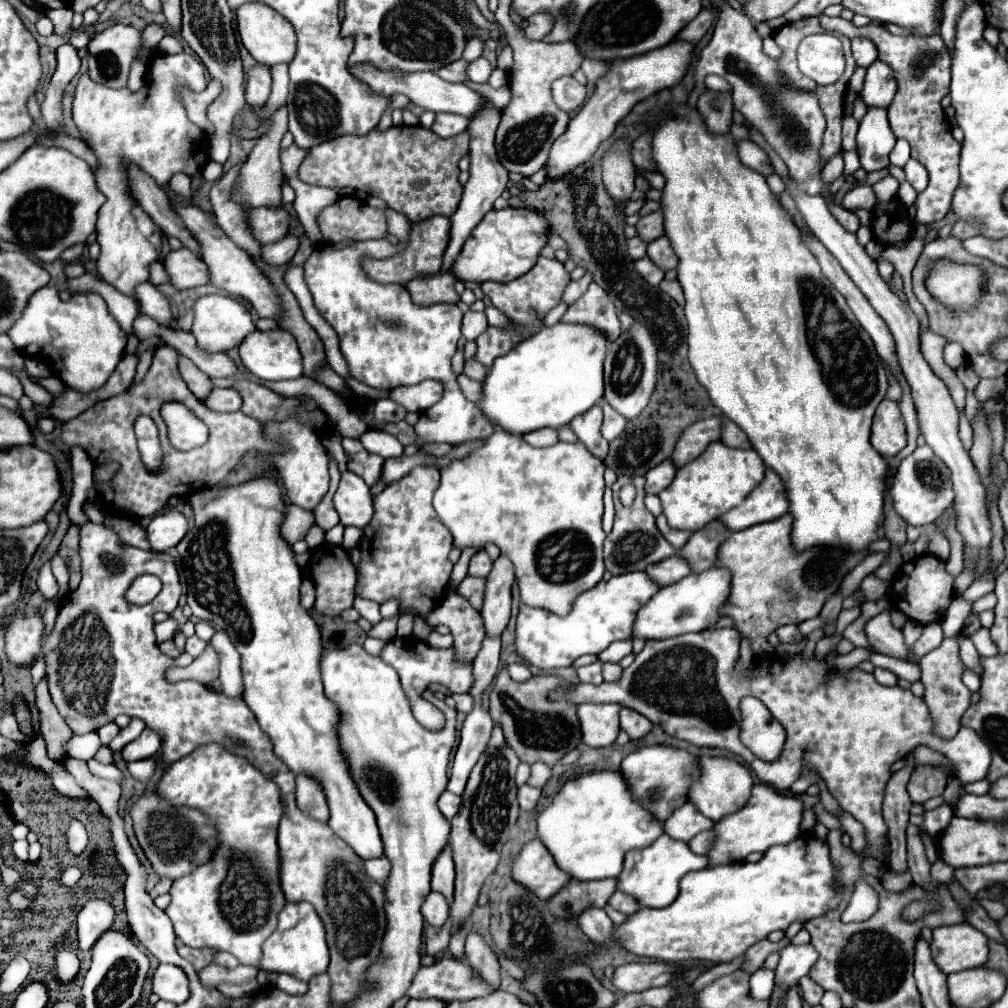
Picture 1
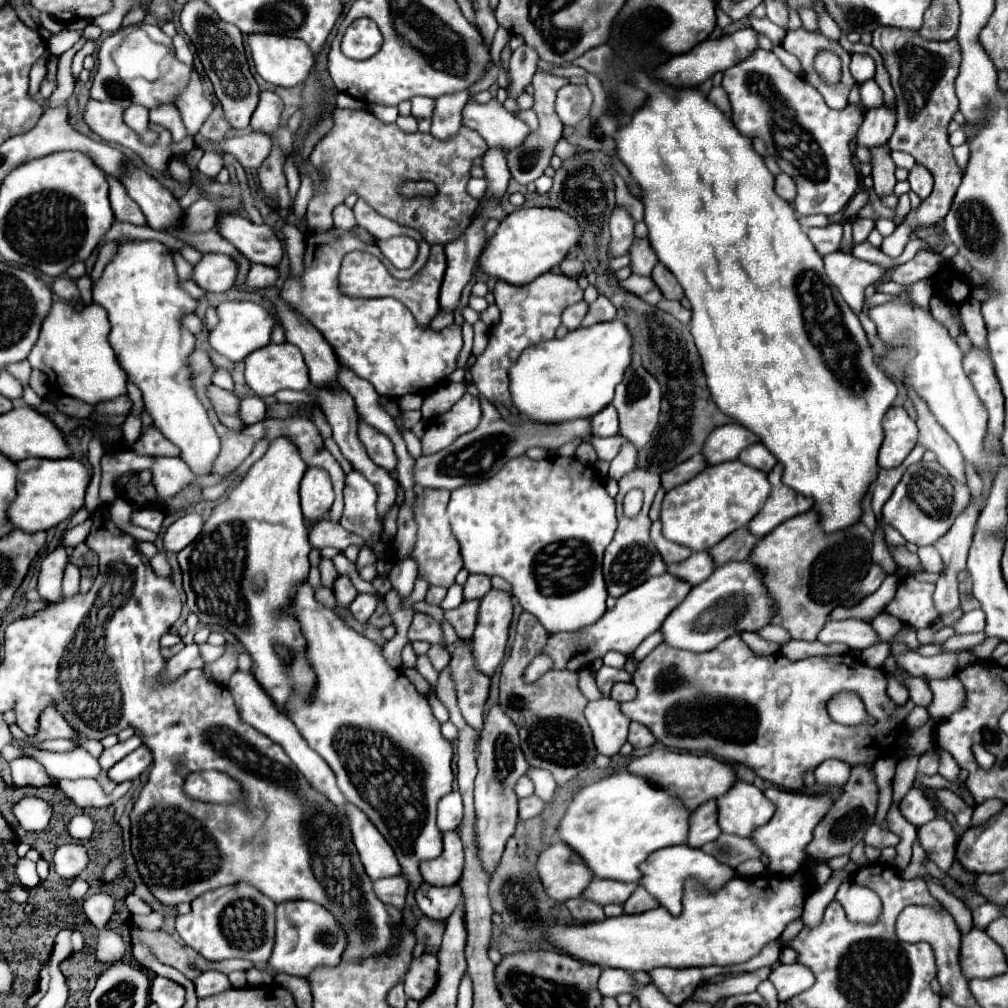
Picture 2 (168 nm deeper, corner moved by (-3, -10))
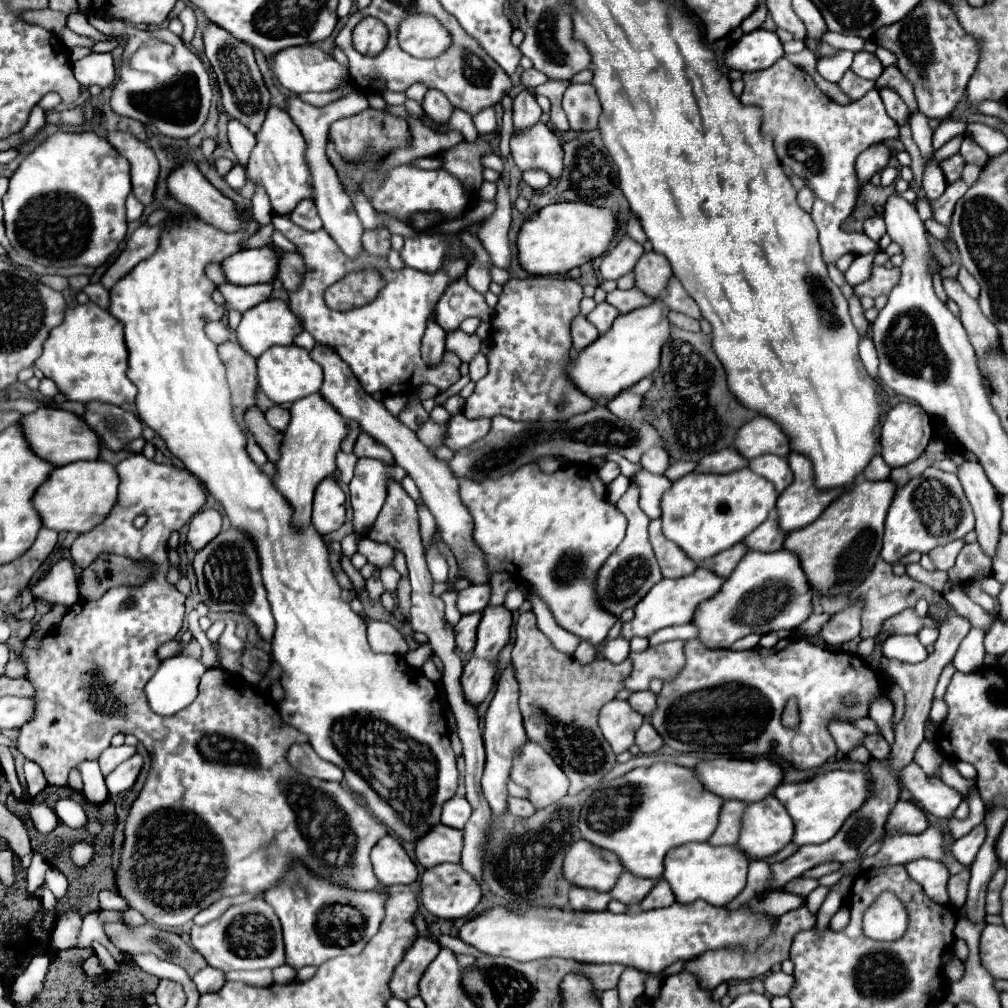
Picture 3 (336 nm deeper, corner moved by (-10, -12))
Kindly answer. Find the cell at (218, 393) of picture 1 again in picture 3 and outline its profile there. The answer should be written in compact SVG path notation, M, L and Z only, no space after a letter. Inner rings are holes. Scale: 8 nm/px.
M272 406L270 410L266 410L266 422L274 428L274 430L284 430L286 426L288 426L288 422L290 422L290 412L286 410L286 408L282 408L282 406Z

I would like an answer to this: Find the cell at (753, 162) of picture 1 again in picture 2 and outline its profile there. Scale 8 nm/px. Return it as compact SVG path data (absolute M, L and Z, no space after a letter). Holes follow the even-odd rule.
M779 174L779 176L775 178L775 192L777 192L781 198L785 198L787 202L793 202L793 198L795 198L795 194L797 194L797 186L795 186L795 182L793 182L791 176Z

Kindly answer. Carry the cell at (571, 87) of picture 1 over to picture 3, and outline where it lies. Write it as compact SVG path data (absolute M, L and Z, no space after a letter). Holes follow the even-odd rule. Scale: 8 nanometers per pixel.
M570 84L564 92L562 108L568 116L570 130L586 132L598 128L600 100L592 84Z

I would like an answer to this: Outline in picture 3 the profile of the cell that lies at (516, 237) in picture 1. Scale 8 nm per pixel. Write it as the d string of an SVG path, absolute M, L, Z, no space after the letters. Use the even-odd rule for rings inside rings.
M582 202L550 204L522 224L516 238L518 262L522 270L534 276L564 276L568 270L604 254L612 242L614 228L616 218L612 212L606 212L606 208L594 208Z

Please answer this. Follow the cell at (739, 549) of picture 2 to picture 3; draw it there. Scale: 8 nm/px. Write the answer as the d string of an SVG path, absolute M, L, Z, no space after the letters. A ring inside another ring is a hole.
M774 516L766 518L766 522L762 522L748 538L744 538L744 544L748 546L748 550L758 550L758 552L780 550L784 544L784 538L776 524L776 518Z

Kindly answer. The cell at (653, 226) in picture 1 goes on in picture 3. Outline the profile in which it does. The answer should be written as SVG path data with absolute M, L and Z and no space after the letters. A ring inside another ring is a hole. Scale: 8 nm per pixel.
M644 252L634 266L636 274L636 286L646 292L648 296L664 296L666 292L666 280L672 276L670 262L666 256L656 254L656 252Z

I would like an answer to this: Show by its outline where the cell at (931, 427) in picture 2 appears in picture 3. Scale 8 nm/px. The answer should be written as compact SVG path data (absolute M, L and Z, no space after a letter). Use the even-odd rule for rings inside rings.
M964 460L956 474L974 508L978 542L988 556L994 556L1000 534L1000 496L976 460Z

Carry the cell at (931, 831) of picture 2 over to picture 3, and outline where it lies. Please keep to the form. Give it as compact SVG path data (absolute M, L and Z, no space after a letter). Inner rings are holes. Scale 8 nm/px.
M930 826L926 832L918 836L908 834L886 834L882 840L882 848L876 856L864 858L862 868L880 868L886 864L906 864L918 858L930 858L942 862L946 856L944 850L944 834L938 826Z

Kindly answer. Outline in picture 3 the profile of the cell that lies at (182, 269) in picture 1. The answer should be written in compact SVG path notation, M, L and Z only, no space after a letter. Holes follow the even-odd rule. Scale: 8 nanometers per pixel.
M270 248L238 250L234 256L224 258L222 272L230 284L248 286L274 280L278 258Z

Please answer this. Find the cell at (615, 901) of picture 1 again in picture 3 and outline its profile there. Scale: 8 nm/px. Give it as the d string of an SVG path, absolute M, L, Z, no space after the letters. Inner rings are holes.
M658 880L656 886L652 888L652 892L640 902L642 910L652 910L652 908L662 908L662 906L670 906L674 904L674 894L670 892L670 886L666 884L666 880Z

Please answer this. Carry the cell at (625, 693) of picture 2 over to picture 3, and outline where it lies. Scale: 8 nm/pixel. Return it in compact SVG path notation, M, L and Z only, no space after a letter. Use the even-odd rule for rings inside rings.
M644 690L644 692L632 692L630 698L628 698L628 704L638 710L642 716L648 716L652 710L654 710L654 704L656 704L656 696L650 692L650 690Z

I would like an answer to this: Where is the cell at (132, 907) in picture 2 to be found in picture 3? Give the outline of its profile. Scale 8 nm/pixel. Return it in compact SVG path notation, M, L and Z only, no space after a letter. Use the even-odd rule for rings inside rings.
M102 890L100 892L100 908L106 908L106 910L128 910L128 904L118 894Z

